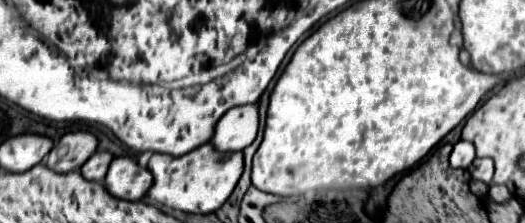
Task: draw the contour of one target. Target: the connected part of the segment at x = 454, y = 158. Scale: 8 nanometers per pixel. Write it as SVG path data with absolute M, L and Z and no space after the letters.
M457 142L453 146L453 152L449 156L449 162L453 168L469 168L469 164L475 160L475 146L471 142Z

